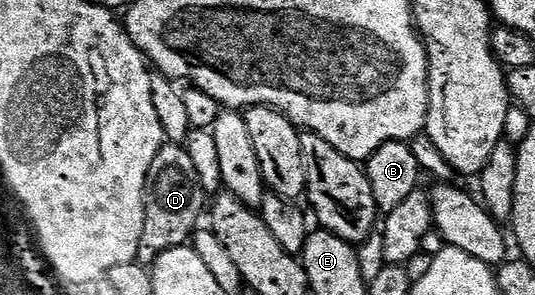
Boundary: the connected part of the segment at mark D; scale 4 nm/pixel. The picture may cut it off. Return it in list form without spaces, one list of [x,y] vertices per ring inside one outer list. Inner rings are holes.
[[[168,142],[157,153],[153,165],[149,165],[149,173],[145,177],[143,190],[145,225],[141,229],[137,260],[140,265],[150,268],[157,261],[157,257],[161,257],[161,253],[184,246],[200,226],[199,218],[202,215],[204,218],[208,203],[208,192],[199,184],[197,169],[193,169],[193,161],[189,161],[186,146]]]

